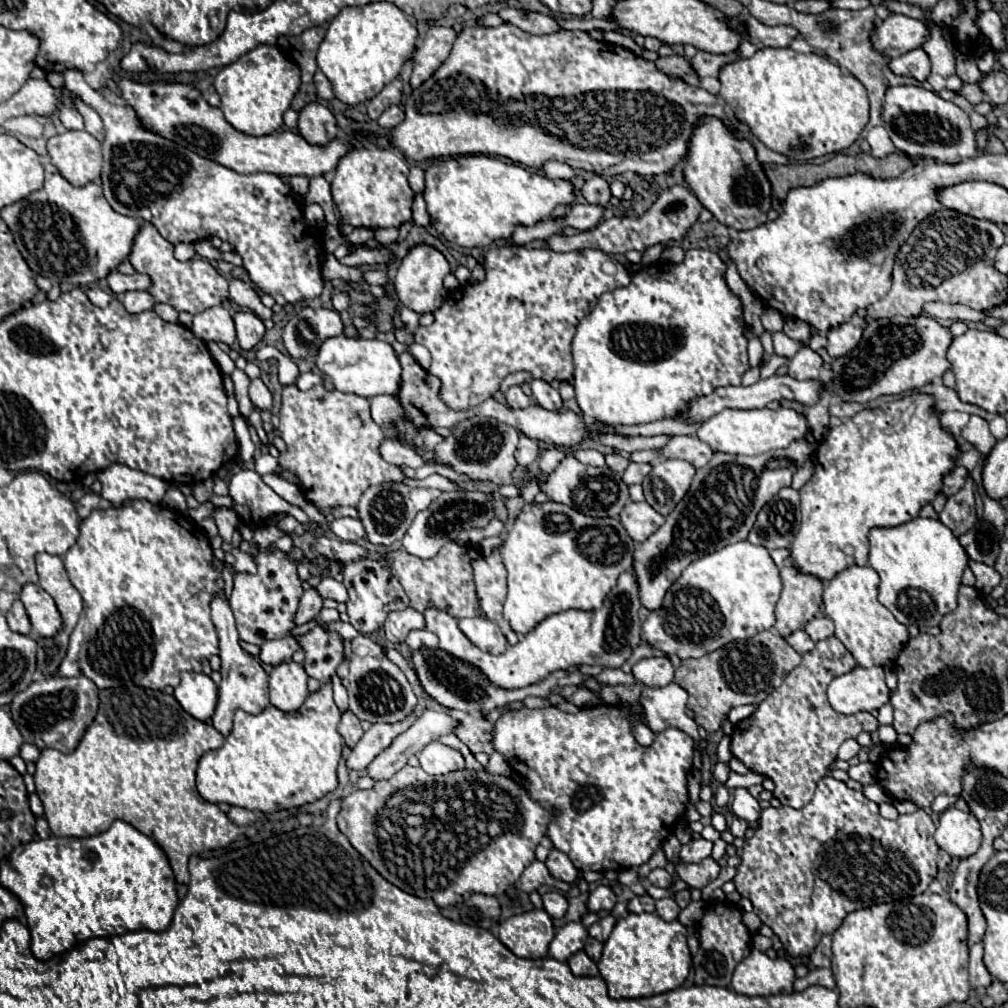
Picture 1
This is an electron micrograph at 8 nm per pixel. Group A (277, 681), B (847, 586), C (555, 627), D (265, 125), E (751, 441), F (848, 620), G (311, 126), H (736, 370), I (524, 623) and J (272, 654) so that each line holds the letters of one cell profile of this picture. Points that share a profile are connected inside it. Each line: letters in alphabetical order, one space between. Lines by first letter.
A
B F
C
D
E
G
H
I
J

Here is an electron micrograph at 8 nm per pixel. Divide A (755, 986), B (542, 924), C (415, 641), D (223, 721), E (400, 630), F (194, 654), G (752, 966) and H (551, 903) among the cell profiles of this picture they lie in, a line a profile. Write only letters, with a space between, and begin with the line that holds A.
A G
B
C
D
E
F
H

